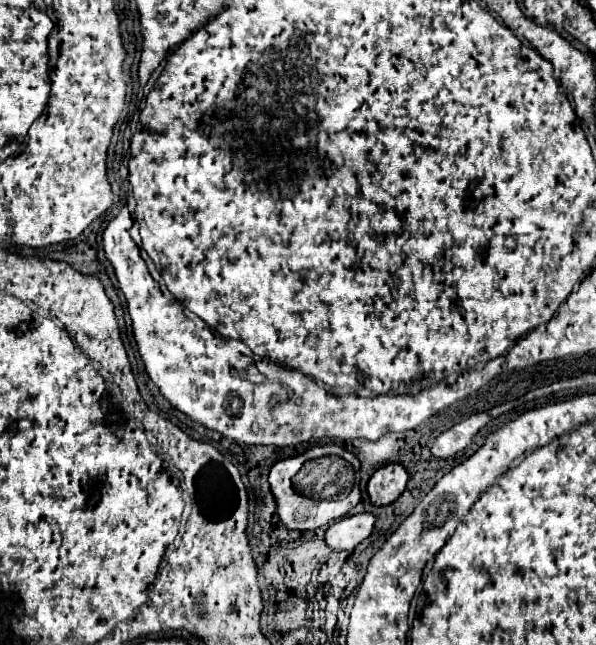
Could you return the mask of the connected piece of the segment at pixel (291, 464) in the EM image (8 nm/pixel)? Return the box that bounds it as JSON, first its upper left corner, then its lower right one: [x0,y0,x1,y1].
[268,443,360,531]

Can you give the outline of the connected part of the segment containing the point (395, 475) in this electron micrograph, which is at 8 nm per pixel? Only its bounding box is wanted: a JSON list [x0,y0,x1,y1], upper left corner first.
[368,463,408,507]

